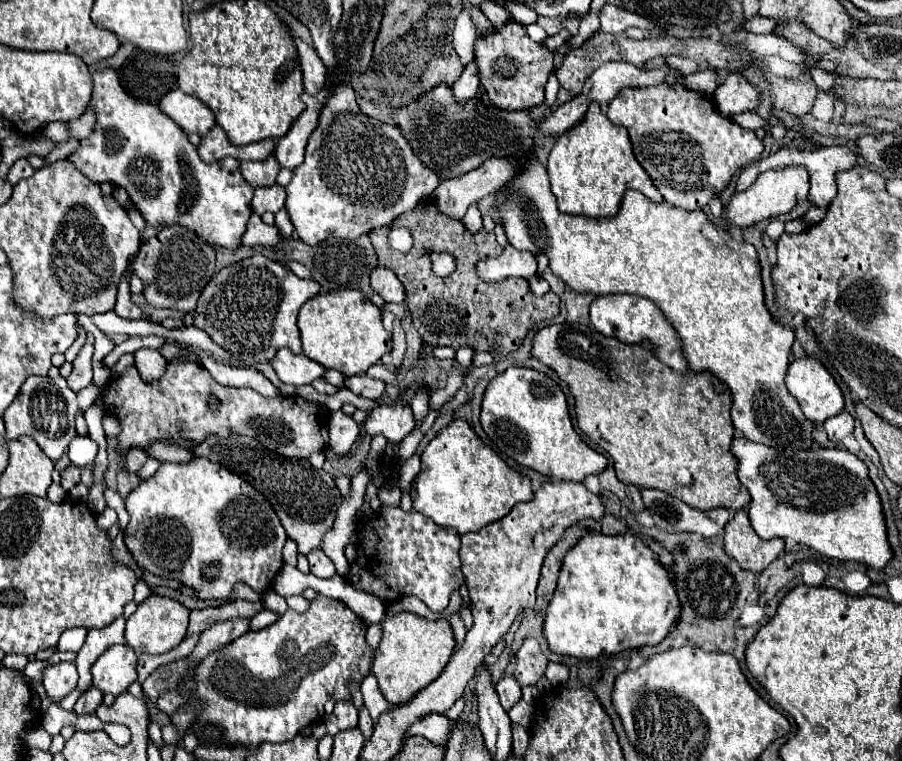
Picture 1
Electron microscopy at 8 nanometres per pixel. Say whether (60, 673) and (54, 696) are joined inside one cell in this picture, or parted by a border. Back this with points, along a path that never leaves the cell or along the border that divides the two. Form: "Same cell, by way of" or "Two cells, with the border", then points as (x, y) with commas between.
Same cell, by way of (59, 685)

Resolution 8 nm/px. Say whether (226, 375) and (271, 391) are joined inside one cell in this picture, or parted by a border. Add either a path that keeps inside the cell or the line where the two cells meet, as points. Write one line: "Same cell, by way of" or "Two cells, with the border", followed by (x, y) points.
Same cell, by way of (269, 390)

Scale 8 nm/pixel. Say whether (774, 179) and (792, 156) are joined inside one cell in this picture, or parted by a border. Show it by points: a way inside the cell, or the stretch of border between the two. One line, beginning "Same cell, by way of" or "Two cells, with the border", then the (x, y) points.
Two cells, with the border (737, 191), (740, 193), (747, 191), (763, 172), (790, 165), (801, 165), (805, 166), (810, 174), (808, 199)

